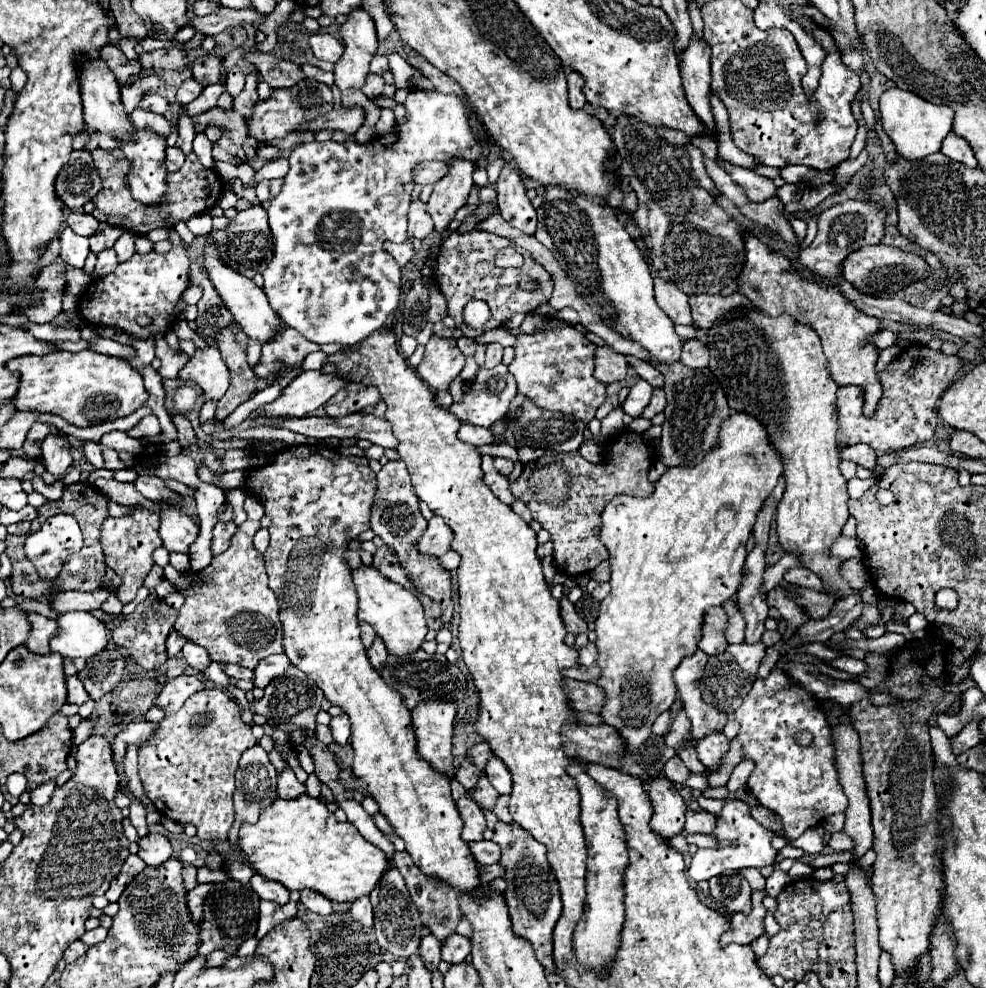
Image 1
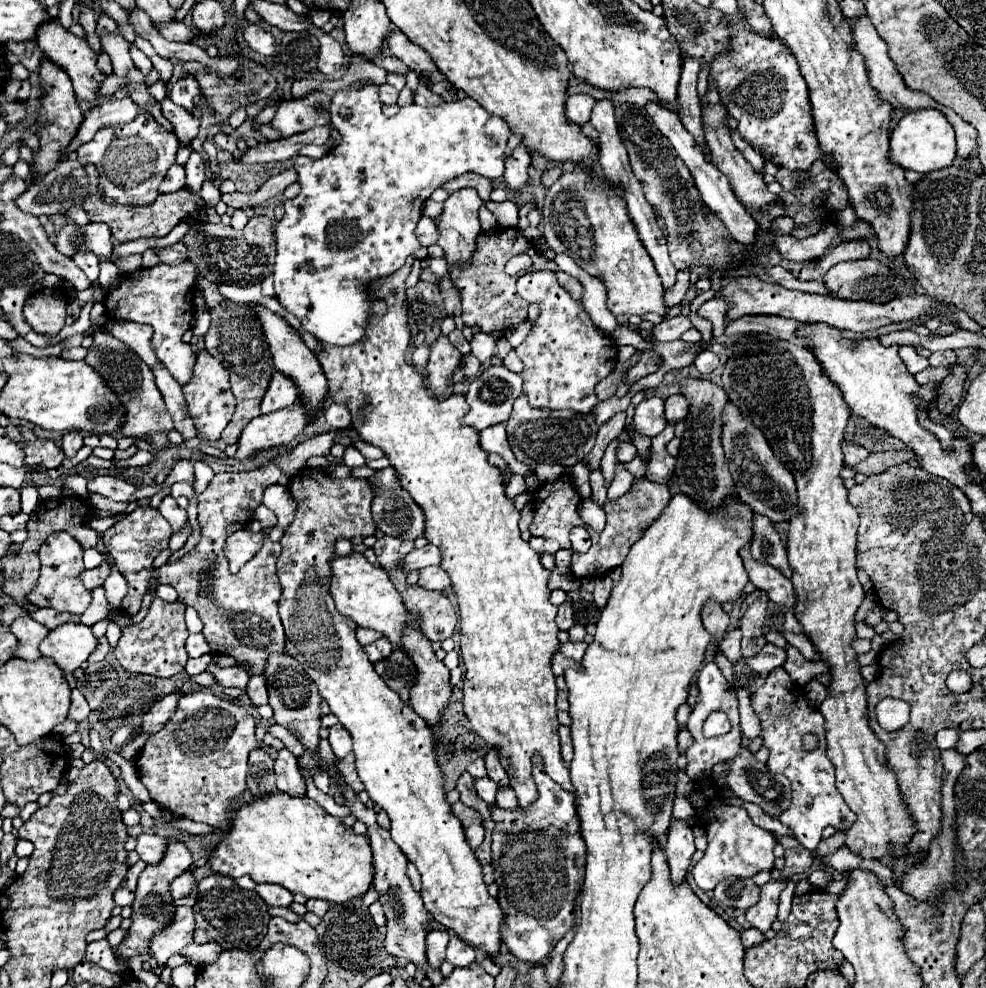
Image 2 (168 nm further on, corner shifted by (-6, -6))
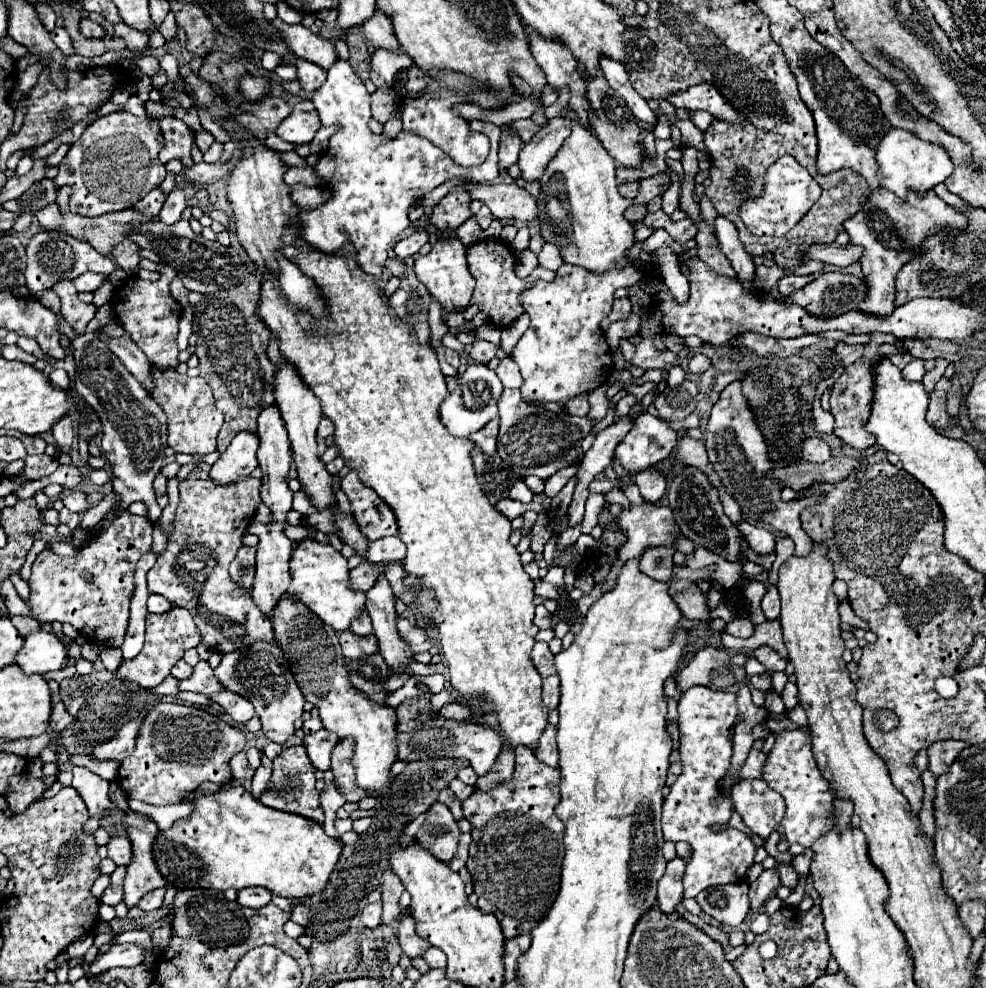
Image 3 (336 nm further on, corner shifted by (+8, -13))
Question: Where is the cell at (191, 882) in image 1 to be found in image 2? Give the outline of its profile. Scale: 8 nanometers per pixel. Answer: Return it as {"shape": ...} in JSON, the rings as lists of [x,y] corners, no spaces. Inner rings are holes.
{"shape":[[[185,870],[179,878],[175,878],[171,882],[171,894],[175,898],[185,898],[189,896],[189,892],[193,890],[193,884],[195,884],[195,878],[193,878],[193,872],[191,870]]]}

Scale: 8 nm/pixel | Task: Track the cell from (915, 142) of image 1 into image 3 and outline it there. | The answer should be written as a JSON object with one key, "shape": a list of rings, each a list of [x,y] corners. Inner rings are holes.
{"shape":[[[891,129],[881,139],[877,149],[877,163],[879,163],[881,185],[893,191],[901,199],[907,199],[909,191],[915,191],[917,195],[927,195],[927,191],[943,183],[953,173],[953,163],[945,155],[945,151],[941,151],[941,147],[925,143],[923,139],[917,139],[915,135],[903,129]]]}

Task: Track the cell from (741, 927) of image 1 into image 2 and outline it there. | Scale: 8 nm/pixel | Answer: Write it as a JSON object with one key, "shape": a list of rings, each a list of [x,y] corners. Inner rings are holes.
{"shape":[[[769,880],[765,886],[761,886],[761,894],[759,894],[759,902],[747,910],[747,922],[761,930],[767,932],[771,928],[771,924],[777,918],[777,904],[779,904],[779,894],[783,892],[785,882],[783,880]]]}

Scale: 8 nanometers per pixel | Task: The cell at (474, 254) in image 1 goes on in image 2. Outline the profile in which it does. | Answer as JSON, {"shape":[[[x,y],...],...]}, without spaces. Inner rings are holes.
{"shape":[[[517,228],[499,230],[491,236],[481,234],[477,238],[477,248],[471,256],[471,262],[457,264],[449,270],[449,276],[455,284],[455,288],[461,292],[461,318],[467,326],[479,328],[481,332],[493,332],[493,330],[509,330],[519,326],[527,320],[527,302],[519,298],[515,290],[515,276],[507,276],[503,272],[505,262],[515,254],[529,254],[533,260],[531,272],[537,270],[557,270],[557,264],[543,254],[539,254],[527,238],[521,236]]]}

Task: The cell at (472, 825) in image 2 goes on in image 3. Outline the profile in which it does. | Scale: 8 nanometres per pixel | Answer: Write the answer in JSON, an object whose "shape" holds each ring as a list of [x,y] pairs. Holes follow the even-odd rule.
{"shape":[[[433,803],[427,811],[427,819],[415,835],[415,841],[429,849],[439,861],[447,863],[457,851],[459,843],[459,827],[453,819],[449,807],[443,803]]]}

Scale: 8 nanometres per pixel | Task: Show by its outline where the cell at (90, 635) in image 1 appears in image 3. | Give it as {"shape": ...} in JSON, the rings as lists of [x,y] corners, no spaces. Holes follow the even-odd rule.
{"shape":[[[35,631],[23,639],[15,663],[27,673],[47,673],[61,669],[65,661],[65,645],[47,631]]]}

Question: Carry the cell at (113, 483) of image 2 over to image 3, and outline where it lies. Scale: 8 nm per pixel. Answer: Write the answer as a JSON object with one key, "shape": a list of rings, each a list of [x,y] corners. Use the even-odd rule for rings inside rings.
{"shape":[[[69,491],[69,495],[63,497],[63,505],[65,505],[69,511],[81,513],[81,511],[87,509],[87,497],[85,497],[85,493],[81,493],[81,491]]]}

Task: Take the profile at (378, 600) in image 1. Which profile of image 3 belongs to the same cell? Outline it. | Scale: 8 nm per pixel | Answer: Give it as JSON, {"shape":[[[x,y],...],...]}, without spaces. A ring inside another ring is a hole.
{"shape":[[[315,539],[299,541],[291,553],[289,571],[291,571],[291,585],[287,591],[289,599],[301,601],[335,631],[349,629],[349,623],[365,607],[365,593],[357,593],[349,587],[347,559],[339,551],[335,551],[329,543],[319,543]]]}

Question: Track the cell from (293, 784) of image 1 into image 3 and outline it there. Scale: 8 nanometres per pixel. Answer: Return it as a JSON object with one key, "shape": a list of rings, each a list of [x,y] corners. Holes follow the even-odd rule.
{"shape":[[[261,755],[261,767],[255,771],[253,787],[251,787],[251,795],[255,799],[257,799],[257,795],[261,795],[261,791],[265,791],[269,777],[271,777],[271,759],[267,755]]]}

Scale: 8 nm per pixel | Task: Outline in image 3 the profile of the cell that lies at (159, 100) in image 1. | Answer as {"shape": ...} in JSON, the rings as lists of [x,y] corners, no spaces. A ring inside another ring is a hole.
{"shape":[[[163,117],[161,131],[165,137],[165,147],[159,151],[159,161],[169,163],[171,159],[179,159],[185,167],[193,165],[191,149],[193,149],[193,131],[175,117]]]}

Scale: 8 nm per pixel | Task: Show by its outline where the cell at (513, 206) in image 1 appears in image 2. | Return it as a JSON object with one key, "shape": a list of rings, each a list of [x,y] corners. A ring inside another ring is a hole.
{"shape":[[[517,146],[513,150],[513,154],[505,160],[505,182],[509,186],[509,190],[519,196],[521,190],[527,186],[529,180],[529,164],[531,164],[531,156],[527,156],[527,152],[523,152],[523,146]]]}

